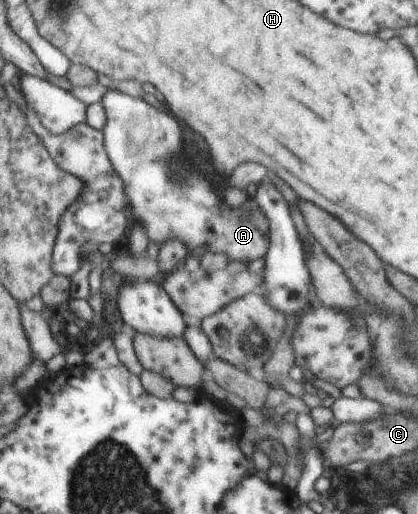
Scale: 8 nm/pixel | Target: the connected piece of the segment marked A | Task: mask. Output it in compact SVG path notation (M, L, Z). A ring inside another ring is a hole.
M109 89L102 101L107 113L106 124L102 129L105 135L105 148L118 175L124 180L128 199L132 203L134 220L144 227L148 233L148 241L164 246L178 239L188 251L204 244L210 253L224 253L228 261L245 264L263 258L270 249L268 221L264 213L258 209L254 198L247 199L236 209L226 207L224 199L219 196L218 185L214 185L214 181L208 183L204 177L198 175L198 169L186 165L186 161L182 159L182 151L178 149L180 127L170 113L158 111L141 97L132 97L122 91Z

